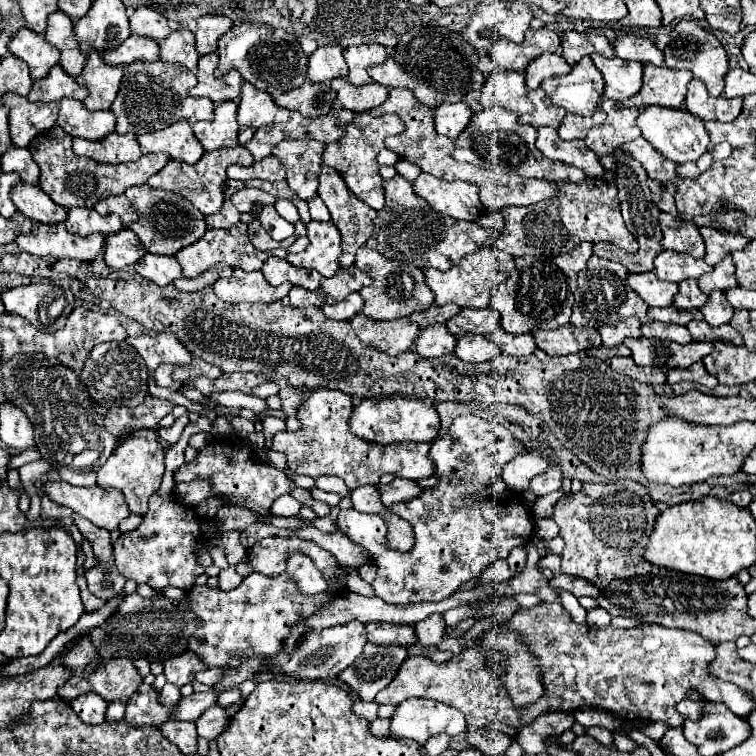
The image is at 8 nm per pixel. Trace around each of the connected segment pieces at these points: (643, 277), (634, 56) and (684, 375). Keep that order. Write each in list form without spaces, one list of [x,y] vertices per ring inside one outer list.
[[[654,273],[628,275],[628,285],[644,299],[648,307],[670,307],[678,291],[676,283],[662,283]]]
[[[618,37],[614,41],[614,51],[616,57],[626,59],[626,61],[638,61],[642,65],[652,63],[652,65],[662,65],[664,63],[664,53],[656,47],[654,41],[646,37]]]
[[[702,363],[690,365],[690,369],[672,369],[672,371],[668,371],[668,383],[678,383],[678,381],[694,381],[694,383],[702,383],[710,389],[714,389],[718,385],[718,379],[714,375],[706,373],[706,367]]]

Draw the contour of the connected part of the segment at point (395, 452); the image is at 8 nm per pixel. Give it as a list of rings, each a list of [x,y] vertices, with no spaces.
[[[316,389],[300,407],[296,413],[296,419],[302,423],[298,431],[284,431],[276,433],[272,439],[272,449],[282,451],[288,457],[288,467],[298,475],[310,475],[310,477],[322,477],[322,475],[338,475],[344,479],[344,483],[350,489],[362,487],[362,485],[376,485],[378,479],[384,473],[392,473],[402,479],[422,479],[434,475],[434,465],[428,459],[430,443],[392,443],[392,445],[378,445],[364,441],[356,437],[350,431],[350,415],[352,415],[352,401],[348,393],[342,391],[330,391],[330,389]]]

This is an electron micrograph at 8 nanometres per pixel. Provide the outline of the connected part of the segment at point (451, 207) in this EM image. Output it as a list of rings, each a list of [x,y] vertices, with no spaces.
[[[420,173],[420,177],[412,183],[414,193],[428,201],[436,211],[442,211],[454,219],[474,221],[470,217],[480,215],[478,187],[464,181],[444,181],[436,179],[428,173]]]

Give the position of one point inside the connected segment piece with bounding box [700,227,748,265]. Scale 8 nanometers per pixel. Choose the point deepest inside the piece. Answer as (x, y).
(718, 243)

